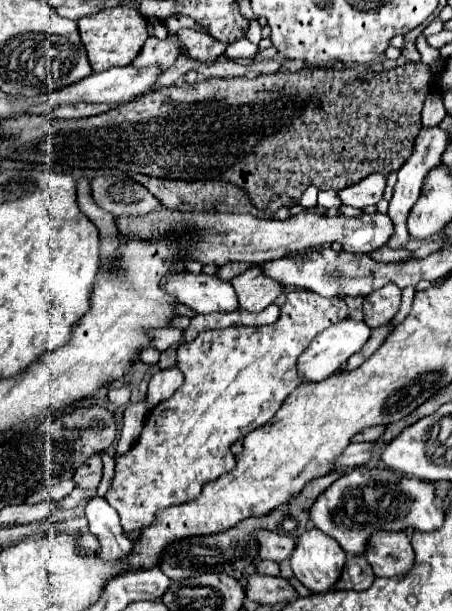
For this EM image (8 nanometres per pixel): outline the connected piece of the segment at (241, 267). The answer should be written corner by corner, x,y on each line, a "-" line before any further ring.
224,264
224,266
220,266
218,268
218,278
220,280
232,280
234,276
238,276
238,274
242,274
244,270
248,270
250,266
248,264

